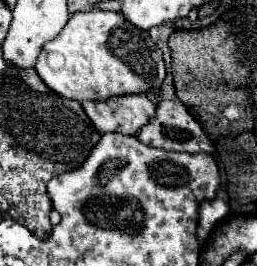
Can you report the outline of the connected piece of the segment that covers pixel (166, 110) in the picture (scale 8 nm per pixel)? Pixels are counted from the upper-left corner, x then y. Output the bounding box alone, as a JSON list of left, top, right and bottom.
[137,100,215,152]

